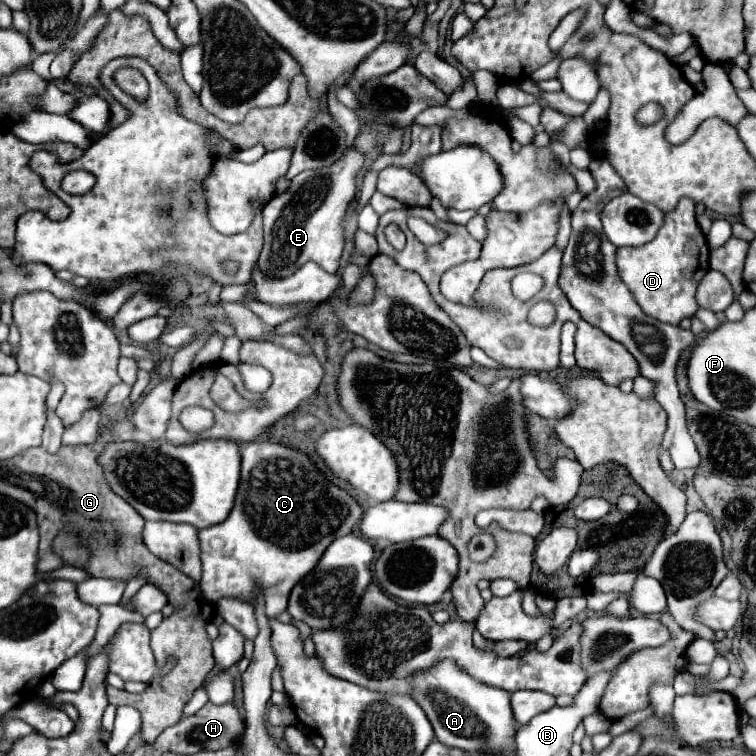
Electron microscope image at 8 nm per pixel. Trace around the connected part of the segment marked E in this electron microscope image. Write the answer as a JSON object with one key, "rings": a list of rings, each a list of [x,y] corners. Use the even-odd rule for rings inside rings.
{"rings":[[[350,151],[328,169],[304,171],[296,175],[284,193],[274,195],[272,201],[266,203],[262,211],[264,249],[256,263],[264,275],[282,279],[308,261],[318,263],[326,273],[334,273],[338,269],[338,259],[344,249],[342,217],[356,195],[356,173],[362,169],[362,163],[364,157],[358,151]]]}

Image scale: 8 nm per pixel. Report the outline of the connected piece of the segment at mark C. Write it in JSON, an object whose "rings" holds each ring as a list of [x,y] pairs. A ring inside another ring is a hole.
{"rings":[[[254,441],[242,451],[242,479],[236,495],[236,505],[230,517],[222,525],[202,529],[202,579],[200,589],[204,599],[216,603],[220,597],[238,597],[248,603],[254,601],[254,589],[260,583],[264,587],[266,615],[276,617],[284,611],[284,601],[288,601],[290,591],[318,565],[324,549],[340,535],[348,535],[356,529],[362,517],[362,507],[344,489],[336,487],[316,463],[302,451],[292,449],[284,443]]]}

